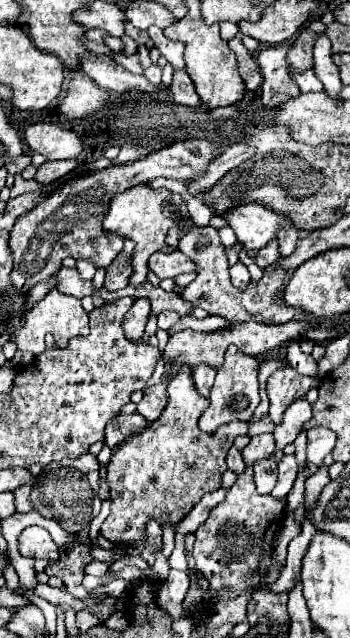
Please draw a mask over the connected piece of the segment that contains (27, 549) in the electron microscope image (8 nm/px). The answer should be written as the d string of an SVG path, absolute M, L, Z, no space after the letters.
M25 527L19 535L19 553L25 557L51 557L57 559L59 557L59 547L57 543L51 539L49 531L43 527Z

